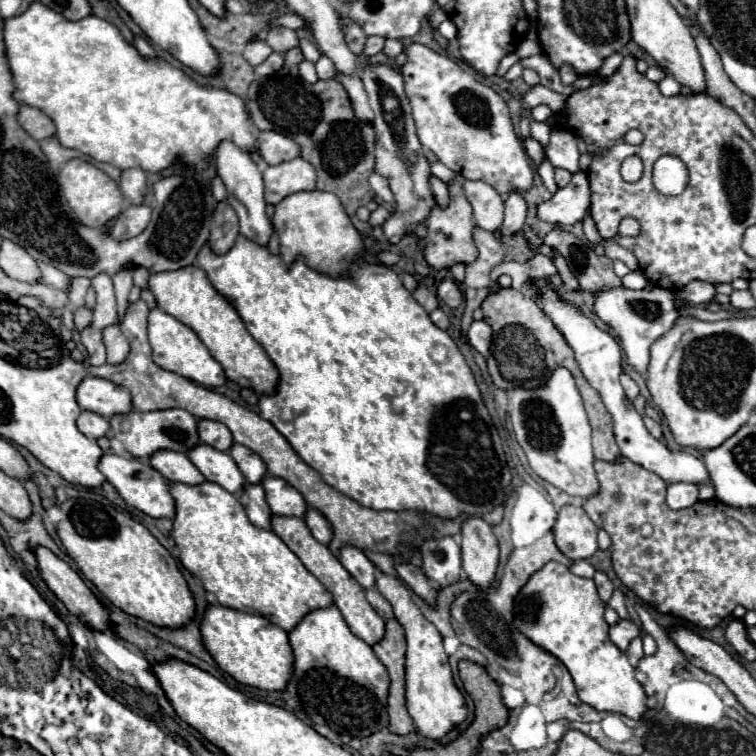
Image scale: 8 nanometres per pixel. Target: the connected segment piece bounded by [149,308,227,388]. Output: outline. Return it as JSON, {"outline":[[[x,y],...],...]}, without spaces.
{"outline":[[[155,308],[149,314],[149,342],[153,348],[153,362],[159,368],[175,372],[175,374],[189,378],[195,384],[203,384],[207,388],[217,388],[227,382],[227,376],[225,376],[221,364],[209,354],[209,350],[201,342],[201,338],[189,326],[185,326],[175,316],[163,312],[161,308]]]}

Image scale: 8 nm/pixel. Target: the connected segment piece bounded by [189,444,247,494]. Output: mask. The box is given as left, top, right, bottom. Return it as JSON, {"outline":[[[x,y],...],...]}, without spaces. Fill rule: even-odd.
{"outline":[[[201,444],[189,452],[189,460],[209,482],[223,486],[231,494],[239,494],[243,490],[243,484],[247,484],[229,452],[221,452],[217,448]]]}

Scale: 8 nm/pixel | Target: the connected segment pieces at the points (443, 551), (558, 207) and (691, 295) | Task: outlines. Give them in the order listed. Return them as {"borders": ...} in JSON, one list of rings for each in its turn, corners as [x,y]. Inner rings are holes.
{"borders":[[[[451,536],[425,542],[421,556],[423,572],[437,588],[451,586],[461,578],[461,546]]],[[[575,172],[573,180],[565,188],[559,188],[551,200],[537,206],[537,216],[541,220],[559,224],[559,226],[571,226],[571,224],[583,222],[583,218],[589,216],[589,212],[591,212],[591,190],[589,190],[589,180],[585,172]]],[[[693,280],[683,290],[679,290],[679,296],[683,296],[691,304],[709,304],[715,298],[715,286],[703,284],[699,280]]]]}

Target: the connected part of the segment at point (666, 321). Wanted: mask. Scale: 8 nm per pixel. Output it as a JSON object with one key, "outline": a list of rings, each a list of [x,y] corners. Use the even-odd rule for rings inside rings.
{"outline":[[[603,288],[599,292],[593,294],[595,296],[595,304],[593,310],[595,314],[611,328],[615,330],[621,348],[627,354],[627,362],[639,372],[645,374],[647,372],[647,364],[649,364],[649,348],[651,344],[663,336],[681,314],[691,314],[691,316],[699,316],[701,320],[723,320],[723,318],[733,318],[733,316],[741,316],[741,312],[729,312],[729,310],[719,310],[719,312],[709,312],[705,306],[689,306],[687,310],[679,310],[673,302],[671,290],[665,288],[653,288],[653,290],[629,290],[629,288]]]}

